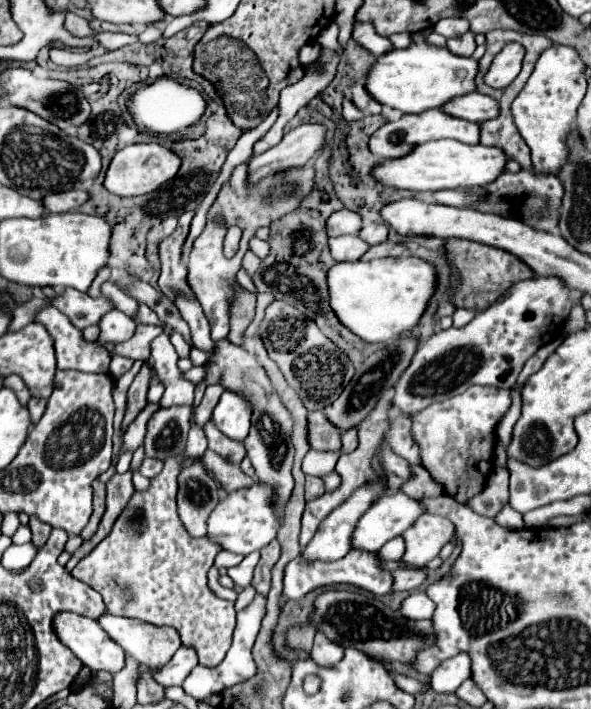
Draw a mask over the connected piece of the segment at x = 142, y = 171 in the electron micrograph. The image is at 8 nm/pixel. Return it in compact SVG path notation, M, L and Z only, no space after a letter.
M132 144L118 150L108 166L104 188L118 196L142 196L164 184L166 180L174 178L180 168L180 158L160 144Z

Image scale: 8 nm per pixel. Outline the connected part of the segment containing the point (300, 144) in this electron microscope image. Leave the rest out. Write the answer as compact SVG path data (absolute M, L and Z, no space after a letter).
M302 124L284 134L282 142L264 154L252 156L248 164L248 184L256 184L276 172L302 168L314 154L324 148L326 128L320 124Z

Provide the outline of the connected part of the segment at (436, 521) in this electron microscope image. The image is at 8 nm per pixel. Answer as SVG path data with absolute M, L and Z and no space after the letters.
M426 514L426 516L420 516L402 536L406 542L404 562L412 562L424 568L426 562L438 556L444 544L452 542L452 538L456 536L456 530L448 518Z

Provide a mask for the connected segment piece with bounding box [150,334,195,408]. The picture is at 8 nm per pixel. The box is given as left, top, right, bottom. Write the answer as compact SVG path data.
M160 334L151 343L151 362L156 379L165 387L160 406L192 405L195 384L184 378L184 372L178 368L178 354L166 334Z

